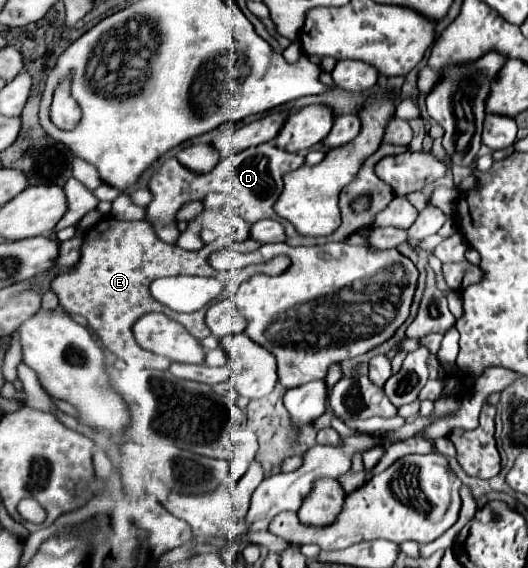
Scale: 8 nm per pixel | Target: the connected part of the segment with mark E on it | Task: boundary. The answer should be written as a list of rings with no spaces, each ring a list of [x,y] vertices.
[[[111,215],[101,219],[95,227],[91,227],[85,235],[85,243],[81,247],[81,259],[77,263],[77,269],[69,275],[61,275],[53,281],[51,289],[59,297],[59,305],[73,315],[83,315],[89,321],[89,327],[95,331],[95,335],[101,339],[101,343],[121,357],[127,365],[137,365],[143,369],[167,369],[169,361],[161,355],[155,355],[151,351],[141,349],[135,343],[133,337],[133,323],[143,317],[145,313],[165,313],[167,317],[179,321],[195,339],[205,339],[211,335],[209,327],[205,325],[205,309],[199,309],[197,313],[175,313],[169,307],[161,305],[155,301],[149,293],[149,283],[159,277],[169,277],[169,275],[213,275],[223,283],[223,291],[217,297],[217,301],[223,301],[227,297],[233,297],[239,289],[239,285],[249,279],[251,275],[279,275],[289,267],[289,257],[279,255],[267,263],[253,265],[249,269],[241,271],[229,271],[221,273],[215,271],[209,263],[207,257],[217,249],[217,239],[207,243],[199,251],[183,251],[177,245],[163,243],[161,239],[155,237],[151,225],[147,221],[119,221]]]

